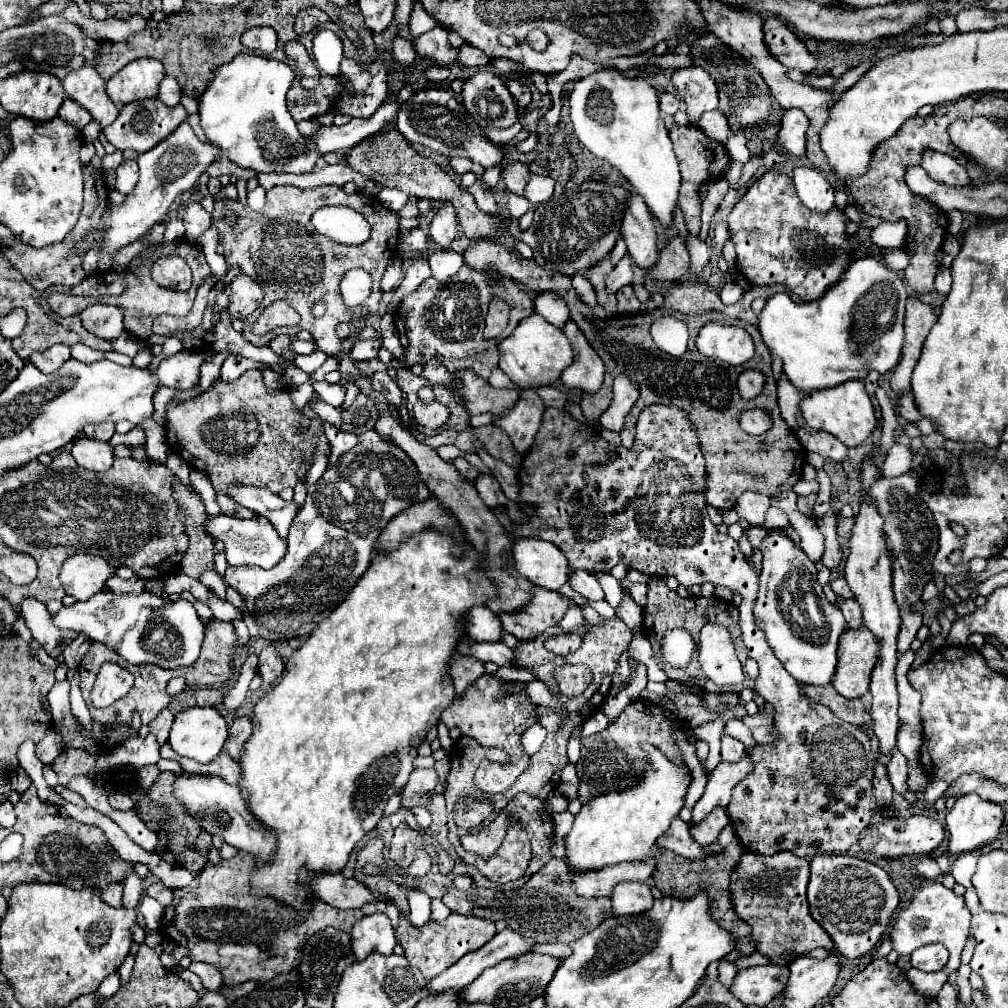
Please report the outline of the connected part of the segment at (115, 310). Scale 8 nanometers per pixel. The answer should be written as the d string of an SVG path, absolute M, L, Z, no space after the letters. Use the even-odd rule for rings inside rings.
M96 303L86 307L82 313L82 325L100 339L114 341L124 331L124 309L118 305Z

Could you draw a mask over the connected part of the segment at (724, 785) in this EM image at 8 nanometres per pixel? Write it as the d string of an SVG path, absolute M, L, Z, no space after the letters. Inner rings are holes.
M746 757L738 763L720 763L710 773L704 795L692 807L692 823L702 821L714 807L728 805L734 783L738 783L738 779L742 779L746 773L750 773L750 759Z

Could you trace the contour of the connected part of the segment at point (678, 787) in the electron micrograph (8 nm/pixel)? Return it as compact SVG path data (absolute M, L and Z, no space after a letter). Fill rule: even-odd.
M642 745L648 753L648 771L644 777L622 793L600 795L586 805L574 817L574 825L566 835L566 857L572 875L584 875L588 871L600 871L606 865L616 865L622 861L644 859L656 839L668 829L670 821L678 815L684 805L686 789L692 781L686 767L670 763L656 747Z

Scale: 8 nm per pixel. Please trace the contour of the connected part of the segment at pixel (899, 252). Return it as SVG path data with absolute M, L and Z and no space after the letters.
M886 249L884 257L886 257L886 263L890 269L906 269L910 263L908 249Z

